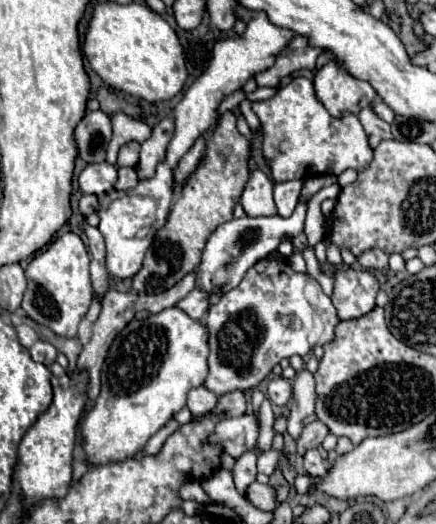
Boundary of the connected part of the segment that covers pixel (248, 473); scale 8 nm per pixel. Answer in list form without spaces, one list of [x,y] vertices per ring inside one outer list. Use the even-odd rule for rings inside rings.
[[[250,451],[250,453],[242,455],[242,459],[238,459],[234,469],[232,469],[234,471],[234,483],[236,483],[236,489],[240,495],[246,495],[248,485],[256,481],[256,473],[258,473],[256,471],[256,459],[258,459],[258,455]]]

